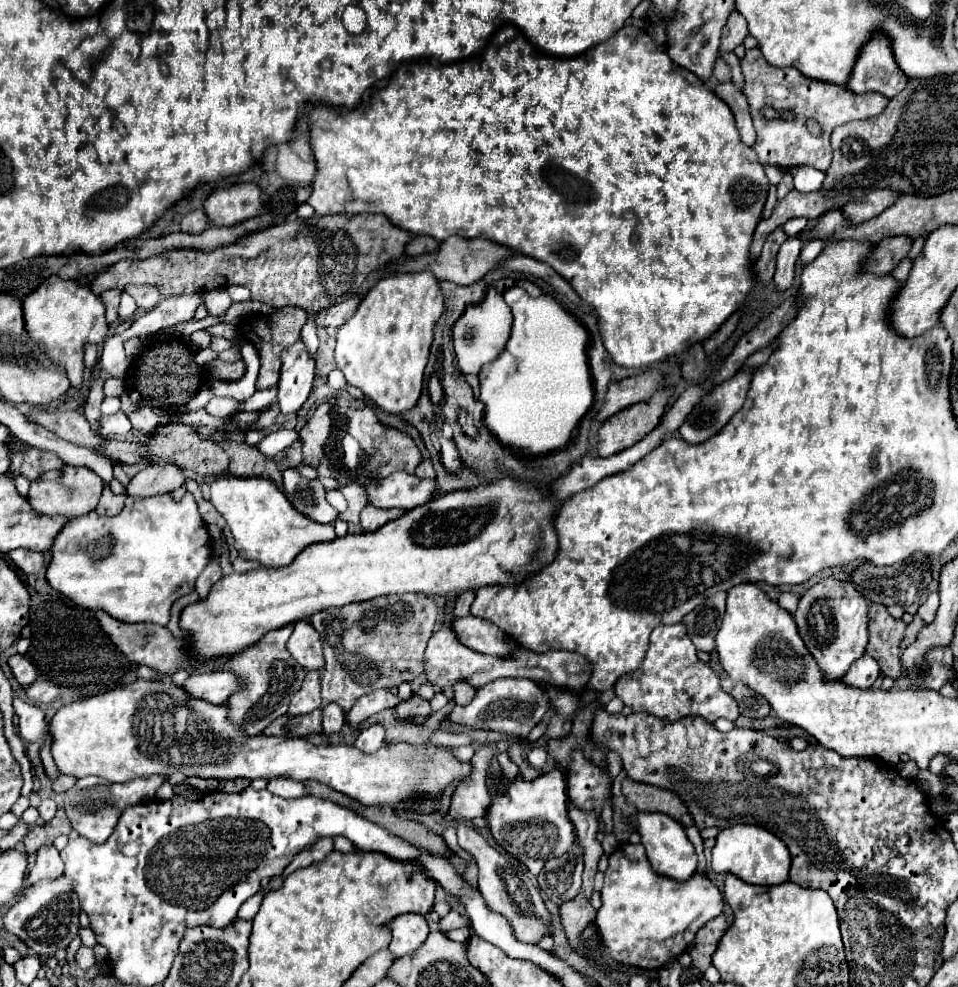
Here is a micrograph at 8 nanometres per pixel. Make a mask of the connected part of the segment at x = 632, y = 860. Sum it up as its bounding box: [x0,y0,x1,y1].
[595,843,723,971]

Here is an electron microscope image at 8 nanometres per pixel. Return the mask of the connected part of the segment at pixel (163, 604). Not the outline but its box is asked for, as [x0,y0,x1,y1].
[47,491,213,625]

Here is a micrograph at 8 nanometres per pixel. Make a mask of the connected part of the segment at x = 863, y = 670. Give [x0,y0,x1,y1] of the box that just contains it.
[843,655,879,689]

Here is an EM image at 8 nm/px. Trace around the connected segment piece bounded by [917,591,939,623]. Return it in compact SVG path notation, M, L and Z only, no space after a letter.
M933 591L933 593L927 597L927 601L919 607L917 615L921 615L921 619L925 619L925 623L931 623L933 617L935 617L935 613L937 613L937 607L939 607L939 593Z

